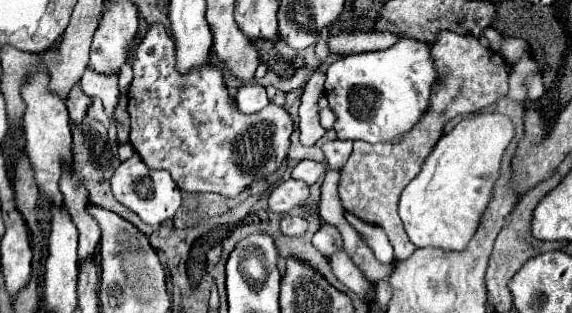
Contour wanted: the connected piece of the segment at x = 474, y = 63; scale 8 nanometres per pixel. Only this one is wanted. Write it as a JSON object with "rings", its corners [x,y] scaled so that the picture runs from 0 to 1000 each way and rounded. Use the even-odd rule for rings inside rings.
{"rings":[[[790,99],[776,105],[762,137],[755,137],[755,182],[769,233],[769,272],[762,272],[755,297],[752,355],[741,361],[734,393],[713,431],[706,431],[699,457],[643,463],[636,450],[619,450],[619,482],[594,546],[591,610],[601,668],[643,712],[671,725],[689,789],[692,834],[706,834],[727,802],[727,783],[717,776],[703,700],[696,693],[696,636],[706,597],[734,553],[745,502],[773,438],[776,393],[797,367],[836,361],[888,291],[885,195],[867,163],[843,150],[832,118],[797,112]]]}

